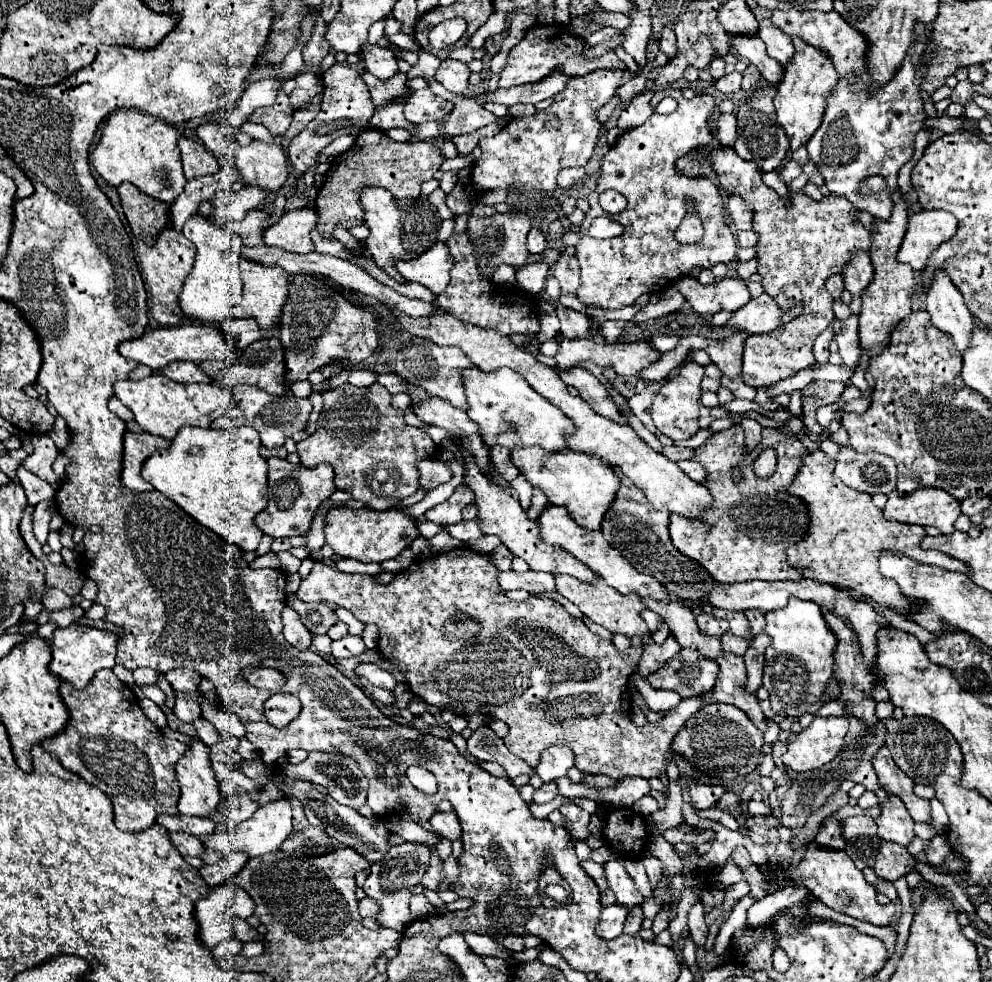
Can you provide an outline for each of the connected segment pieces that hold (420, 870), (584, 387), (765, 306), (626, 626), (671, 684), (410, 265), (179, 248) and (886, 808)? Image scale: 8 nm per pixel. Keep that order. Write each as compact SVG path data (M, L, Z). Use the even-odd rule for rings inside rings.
M402 843L402 845L390 847L390 851L386 851L384 859L380 859L378 865L370 867L370 877L364 883L364 891L368 897L372 897L380 903L380 913L376 915L376 919L380 921L382 927L404 931L404 927L408 927L412 923L408 901L410 901L410 895L414 893L414 887L424 877L428 863L430 863L430 849L426 845Z
M572 369L572 371L560 371L560 379L570 385L576 387L580 397L584 397L584 401L602 417L612 419L620 425L628 425L626 417L620 413L620 409L614 405L614 401L610 399L606 387L586 369Z
M762 293L756 299L750 299L742 309L738 309L732 319L728 321L728 327L734 327L738 331L746 331L748 335L752 333L770 333L782 323L790 321L792 317L797 317L802 311L802 306L796 306L790 311L783 312L778 309L776 301L768 295Z
M556 575L556 587L558 587L560 595L564 595L574 605L578 605L578 609L586 617L590 617L594 623L606 627L610 633L622 633L630 639L636 635L642 637L644 633L648 633L644 619L640 619L640 611L644 611L646 607L638 595L622 595L614 587L608 587L602 579L598 579L596 585L584 585L576 577L568 577L568 575Z
M680 649L660 671L648 677L654 689L676 691L682 699L700 697L714 687L720 667L708 659L702 659L694 649Z
M438 241L424 255L412 261L398 261L396 269L406 281L416 281L428 287L434 295L440 295L450 281L450 269L454 259L448 251L448 245Z
M164 229L152 247L138 241L142 277L150 293L150 311L152 317L162 325L178 325L184 319L184 313L180 311L178 295L180 295L180 287L184 285L184 279L188 277L188 271L192 271L194 255L196 255L196 247L180 231L174 229Z
M892 795L880 807L882 807L882 813L876 819L878 837L884 841L894 841L898 845L908 847L910 841L914 839L914 823L904 803L896 795Z

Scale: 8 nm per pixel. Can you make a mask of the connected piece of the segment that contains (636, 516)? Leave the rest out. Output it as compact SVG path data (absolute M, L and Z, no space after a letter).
M616 471L616 475L622 479L622 487L618 489L612 509L606 513L606 519L602 523L602 535L606 537L606 541L614 549L618 549L636 567L636 571L652 575L660 583L664 583L668 593L680 595L680 599L684 599L686 603L706 605L706 593L716 589L720 583L716 583L708 575L708 571L704 571L704 567L700 567L700 563L696 563L694 559L688 559L688 557L680 555L680 551L676 551L676 547L668 535L668 523L670 523L668 515L670 513L656 511L656 509L652 509L652 505L646 505L644 493L634 483L630 483L620 471Z

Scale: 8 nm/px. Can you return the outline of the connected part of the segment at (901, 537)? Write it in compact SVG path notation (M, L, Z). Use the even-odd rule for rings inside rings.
M820 449L812 451L810 457L804 461L804 467L798 471L798 477L794 479L794 483L788 487L788 491L800 499L804 499L804 503L808 505L810 511L810 527L808 527L808 535L804 539L800 539L798 543L792 543L792 551L786 551L788 555L788 563L796 569L803 572L803 578L808 578L820 583L832 583L838 587L846 587L846 589L854 589L866 597L870 597L872 601L888 607L890 611L894 611L896 615L902 615L906 619L912 619L912 615L916 615L918 609L922 609L924 605L920 601L910 601L906 595L900 595L898 585L892 579L886 579L880 575L878 571L878 557L888 551L888 553L898 553L898 555L906 555L918 563L930 563L930 565L938 565L942 569L948 571L960 571L964 575L972 575L972 571L968 571L966 563L960 563L958 559L952 559L950 555L944 555L942 551L926 551L920 547L922 541L922 527L920 525L906 525L906 523L896 523L896 521L886 521L882 515L882 509L878 509L872 503L872 497L864 491L856 491L846 487L836 475L834 475L834 459L830 459L826 453L822 453Z

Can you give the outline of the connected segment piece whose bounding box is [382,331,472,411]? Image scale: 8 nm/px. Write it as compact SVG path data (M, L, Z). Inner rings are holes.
M404 331L394 341L382 339L382 343L384 341L386 341L386 347L390 349L388 353L390 353L390 359L394 361L396 375L406 379L410 385L424 387L424 391L428 391L428 395L444 399L450 405L454 405L462 411L468 411L468 401L466 401L466 393L464 393L464 383L462 383L462 371L472 369L472 363L458 347L440 347L432 341L416 339L416 335L408 335Z

